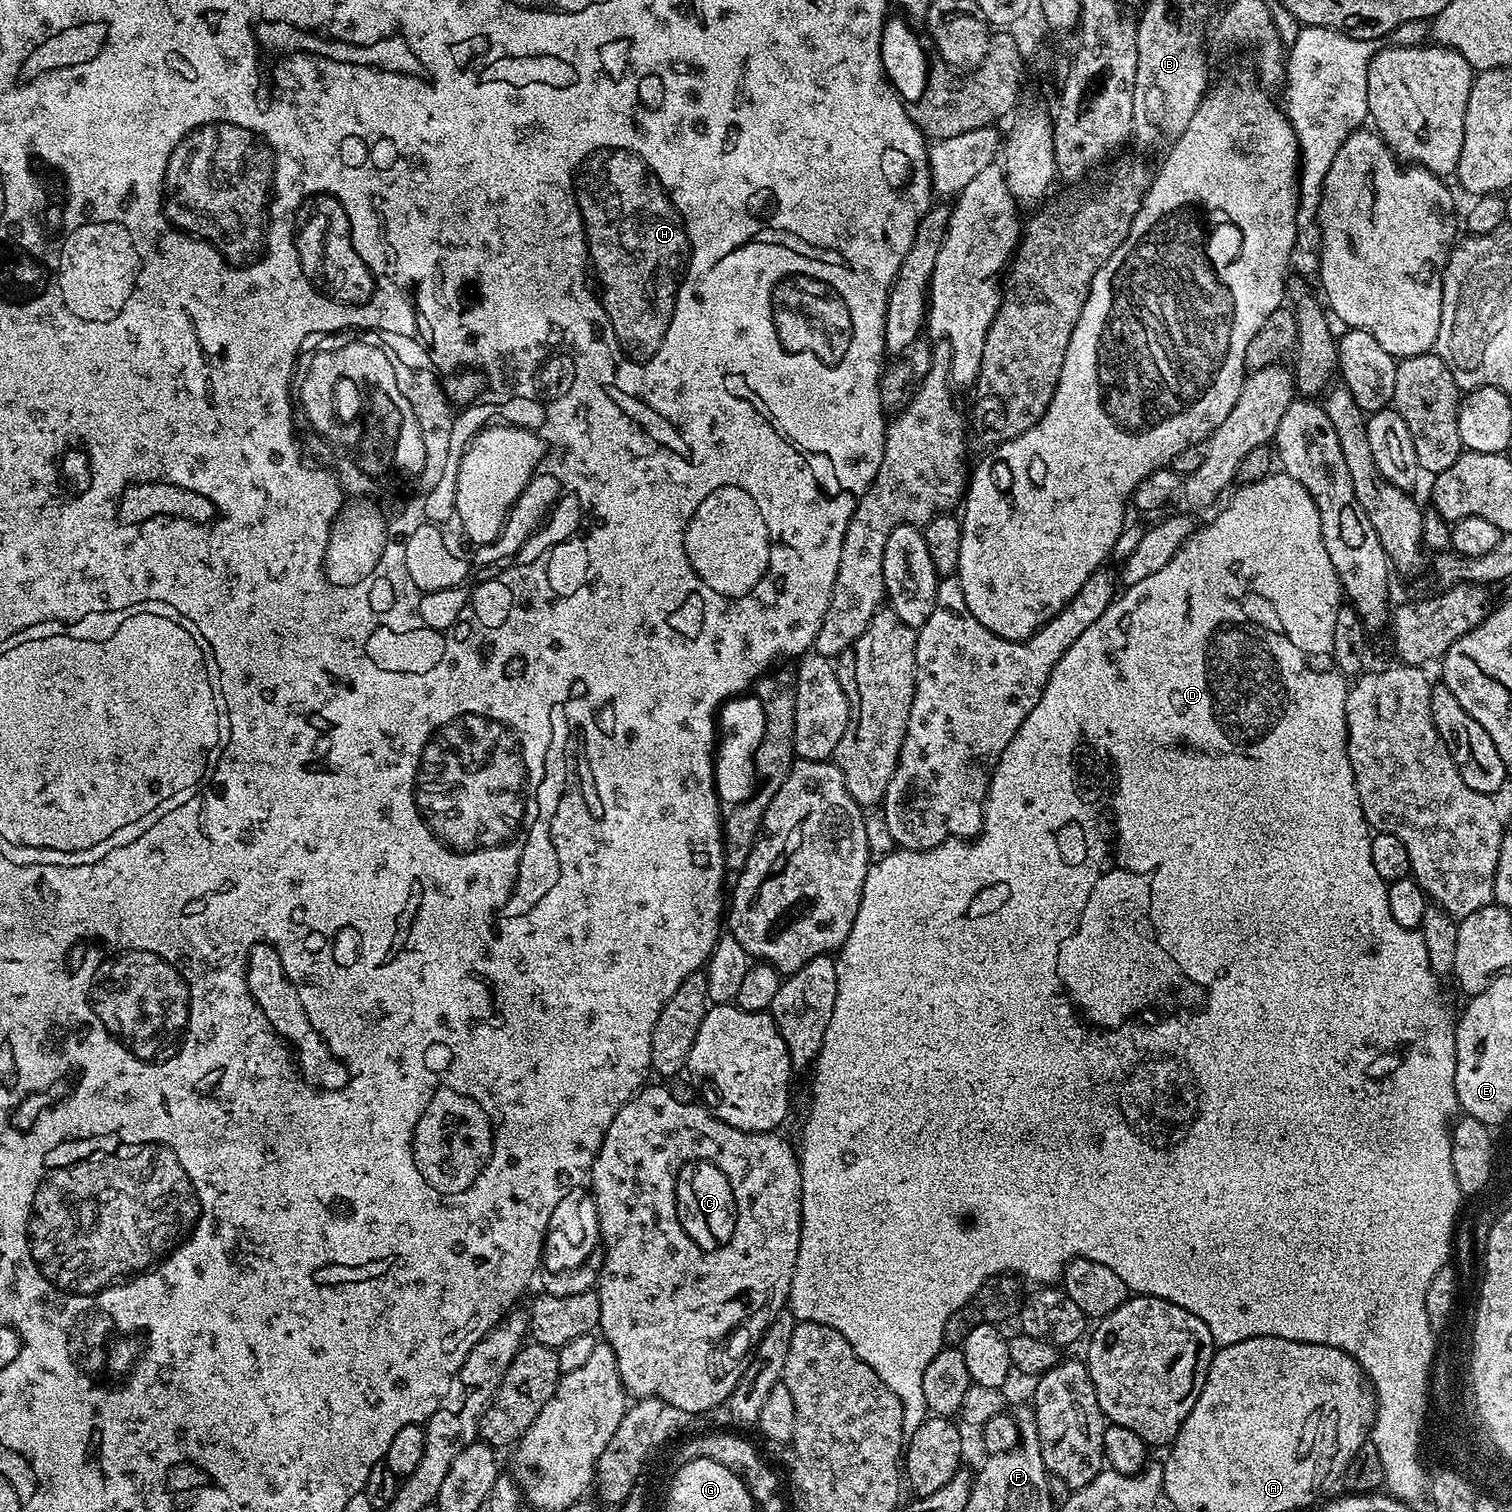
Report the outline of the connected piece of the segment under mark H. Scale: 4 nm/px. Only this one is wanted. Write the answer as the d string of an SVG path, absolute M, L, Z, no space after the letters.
M615 144L613 148L588 148L576 164L572 164L572 176L568 176L568 188L572 188L572 204L576 204L576 224L580 224L580 240L584 240L584 288L588 288L588 296L596 300L596 308L604 312L604 320L608 320L608 328L612 328L612 340L618 341L618 350L622 350L624 364L632 364L632 368L648 368L660 352L664 352L664 344L668 344L668 332L672 332L672 324L676 324L676 308L680 308L680 292L684 292L684 284L688 284L688 276L692 276L692 260L696 260L696 240L692 240L692 228L688 228L688 216L680 212L680 204L676 204L676 192L664 184L664 176L652 168L652 160L644 156L644 152L636 152L636 148L628 148L628 144Z

